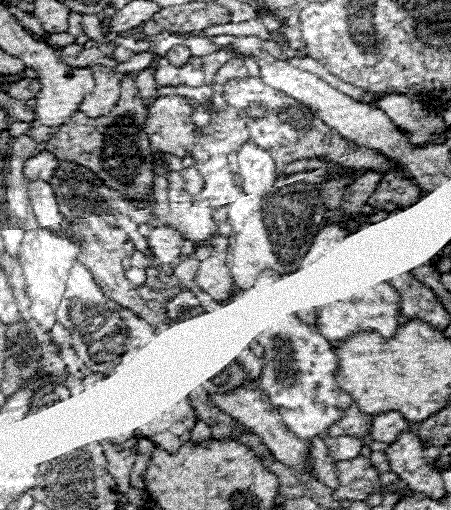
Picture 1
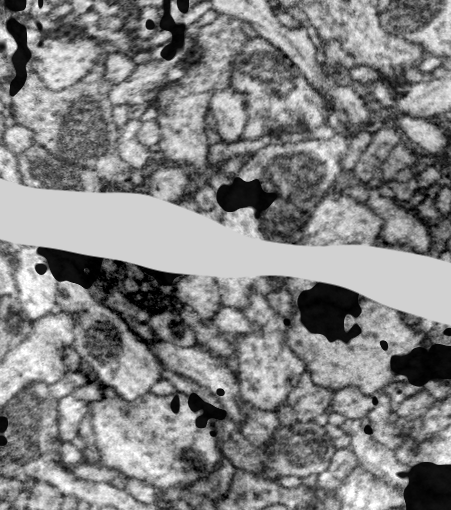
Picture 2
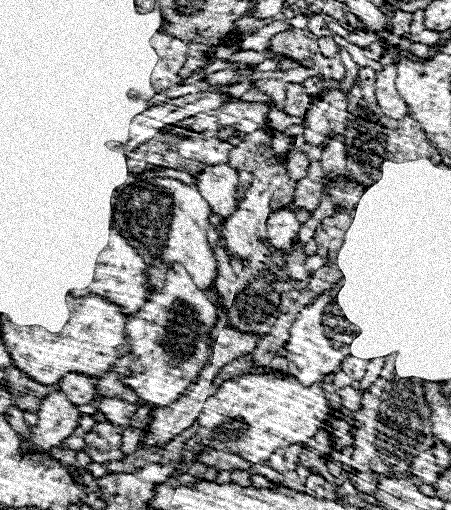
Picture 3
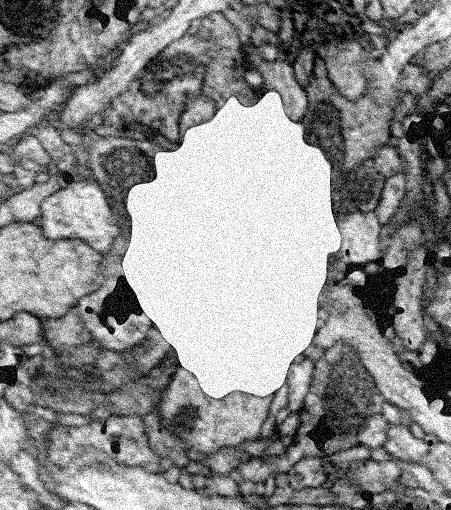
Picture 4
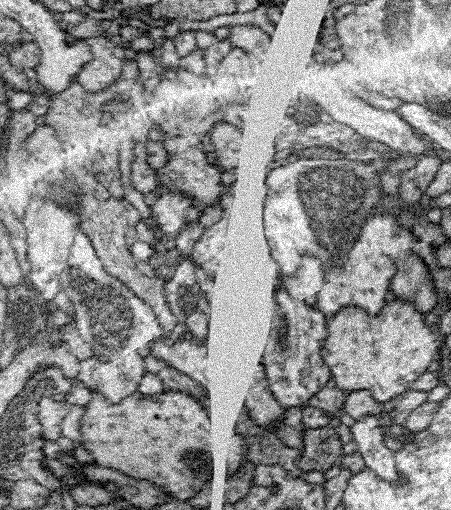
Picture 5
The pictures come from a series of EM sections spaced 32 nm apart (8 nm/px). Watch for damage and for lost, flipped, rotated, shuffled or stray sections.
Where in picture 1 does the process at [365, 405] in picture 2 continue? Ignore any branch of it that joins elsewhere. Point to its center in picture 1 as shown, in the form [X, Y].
[386, 427]

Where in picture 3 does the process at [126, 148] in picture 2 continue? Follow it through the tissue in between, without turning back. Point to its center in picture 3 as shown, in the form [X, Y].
[308, 190]

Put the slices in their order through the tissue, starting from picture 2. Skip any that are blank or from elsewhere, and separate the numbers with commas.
2, 4, 5, 1, 3

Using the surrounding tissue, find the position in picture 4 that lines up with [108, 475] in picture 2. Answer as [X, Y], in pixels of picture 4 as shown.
[253, 448]

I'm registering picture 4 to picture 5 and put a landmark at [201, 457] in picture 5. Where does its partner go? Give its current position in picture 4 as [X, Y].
[183, 415]

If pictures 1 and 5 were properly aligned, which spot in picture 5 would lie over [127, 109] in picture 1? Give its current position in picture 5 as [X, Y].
[126, 88]

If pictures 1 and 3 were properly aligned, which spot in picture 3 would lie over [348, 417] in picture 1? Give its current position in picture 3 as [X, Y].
[118, 381]

